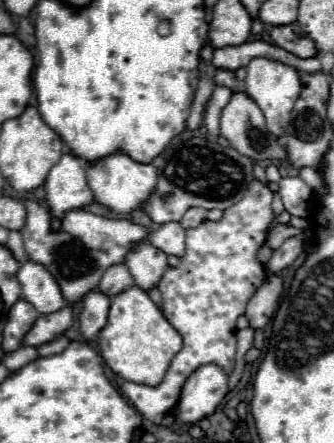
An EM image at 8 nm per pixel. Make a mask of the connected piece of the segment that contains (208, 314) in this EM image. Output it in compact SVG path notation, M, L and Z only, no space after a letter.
M253 179L247 195L233 207L227 207L221 221L205 219L201 225L185 231L185 255L181 255L181 263L177 267L167 267L159 281L163 315L183 337L183 349L175 355L167 375L155 387L115 377L117 387L127 401L153 425L161 425L161 419L177 407L183 383L201 365L213 363L231 375L237 349L237 319L245 313L251 295L267 279L265 267L257 259L257 251L265 245L271 221L275 219L271 201L273 191Z

